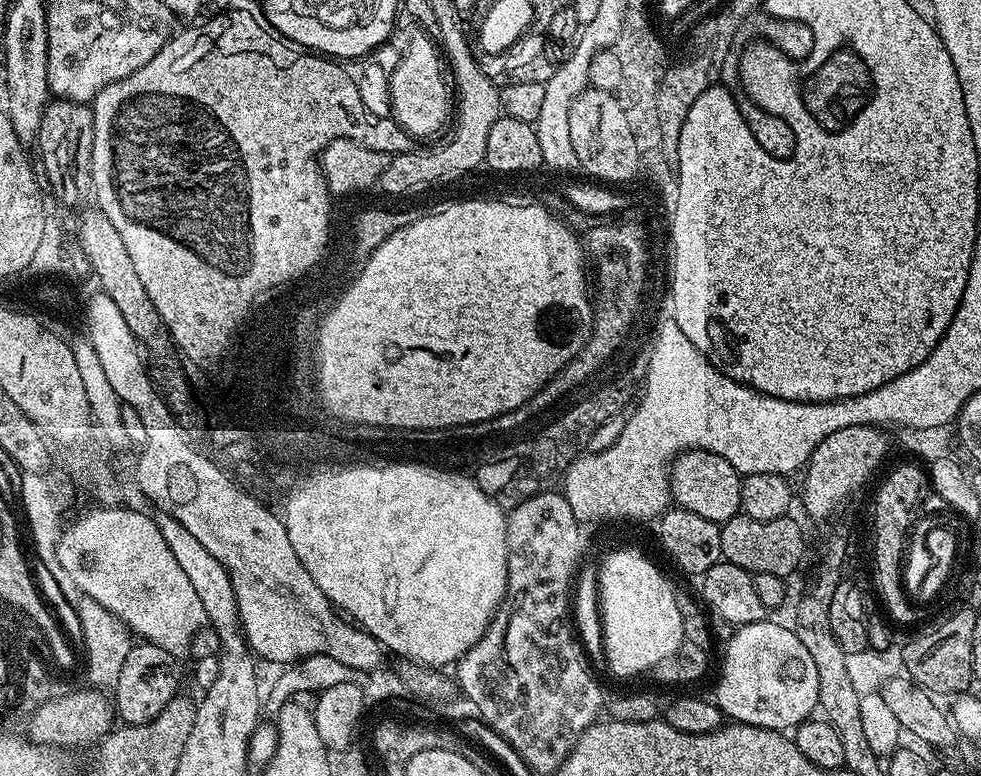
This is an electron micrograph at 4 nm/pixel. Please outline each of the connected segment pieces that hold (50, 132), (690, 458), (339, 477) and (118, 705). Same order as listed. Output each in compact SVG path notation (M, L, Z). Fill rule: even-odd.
M49 99L41 116L35 147L40 147L40 160L48 175L48 184L57 201L76 206L83 196L92 192L92 143L94 142L94 118L88 104L73 100Z
M689 450L680 453L670 465L670 496L679 507L721 525L741 511L740 487L742 476L726 458L713 452Z
M356 467L355 470L344 470L343 472L336 472L331 475L316 476L316 479L310 479L307 483L304 483L303 487L299 488L299 491L296 491L295 495L292 496L292 503L289 504L289 514L282 518L282 531L290 534L290 546L294 546L294 554L298 554L298 562L302 562L302 566L306 566L310 578L314 578L314 582L318 582L322 594L326 594L328 601L339 609L345 617L351 618L359 627L371 634L389 653L397 652L395 654L397 657L403 658L413 664L422 664L437 670L444 670L447 669L447 664L449 666L455 665L483 638L484 632L488 629L488 623L496 616L496 611L499 610L500 603L502 603L505 594L508 592L508 580L504 577L504 526L494 526L493 507L488 506L488 504L488 500L480 492L476 491L476 488L473 488L468 480L463 480L460 476L445 475L444 472L429 471L428 468L363 469L363 467Z
M147 642L133 643L130 654L126 654L126 662L122 662L122 670L118 673L118 682L114 687L114 712L121 716L124 724L145 724L162 710L178 695L176 688L180 684L180 672L176 669L177 657L171 656L162 646Z

